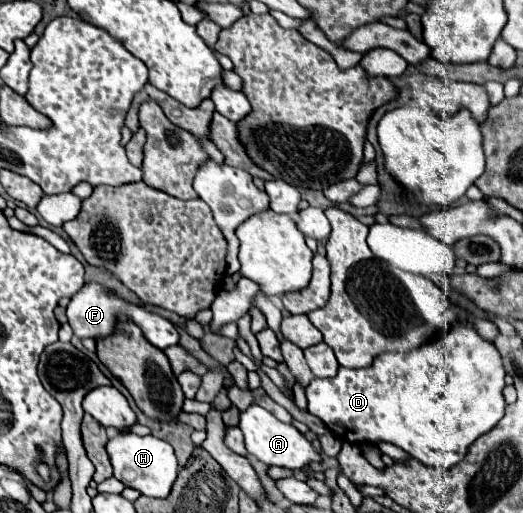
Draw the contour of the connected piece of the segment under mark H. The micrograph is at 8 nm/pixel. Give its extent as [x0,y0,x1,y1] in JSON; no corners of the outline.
[107,433,177,497]

